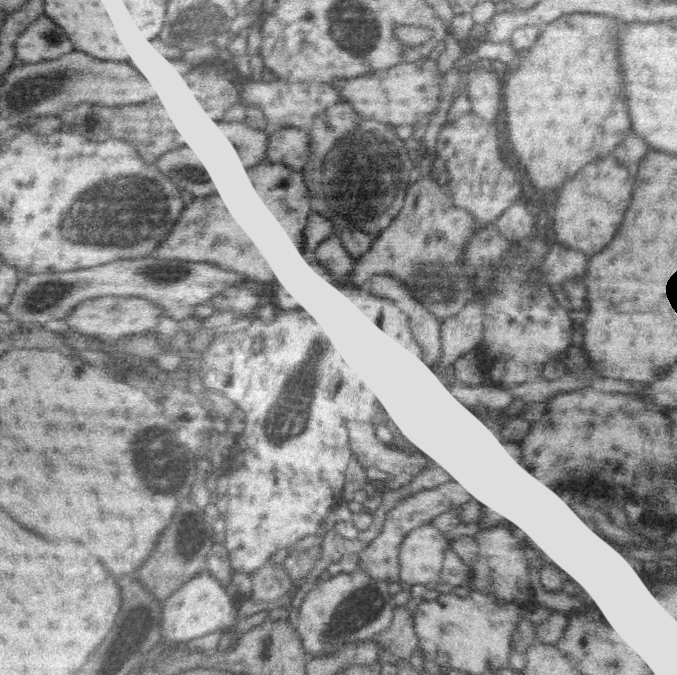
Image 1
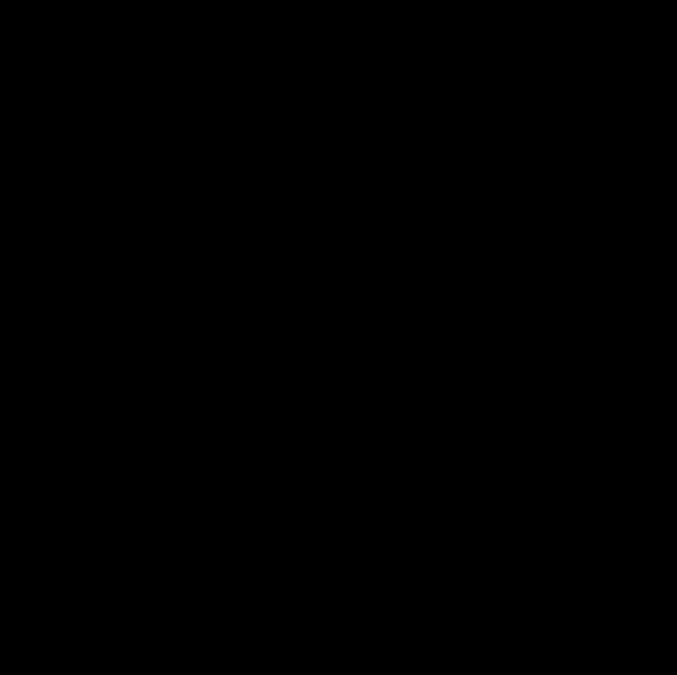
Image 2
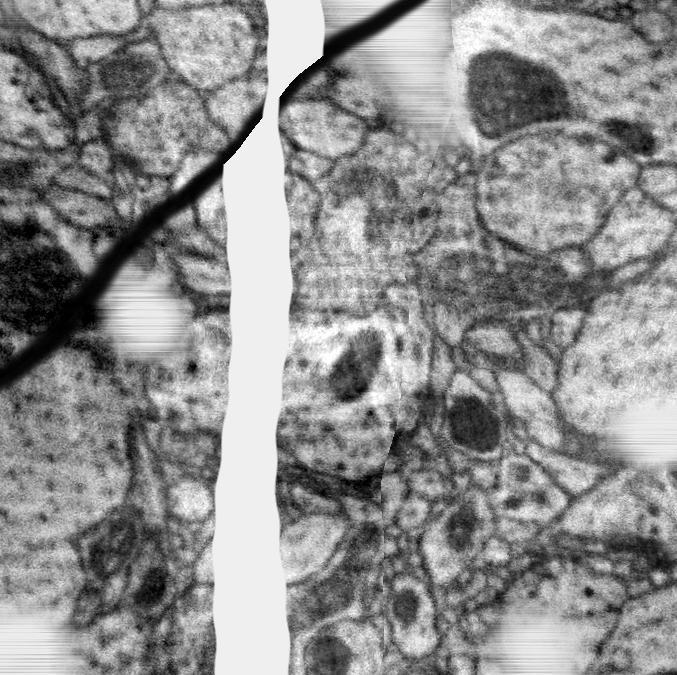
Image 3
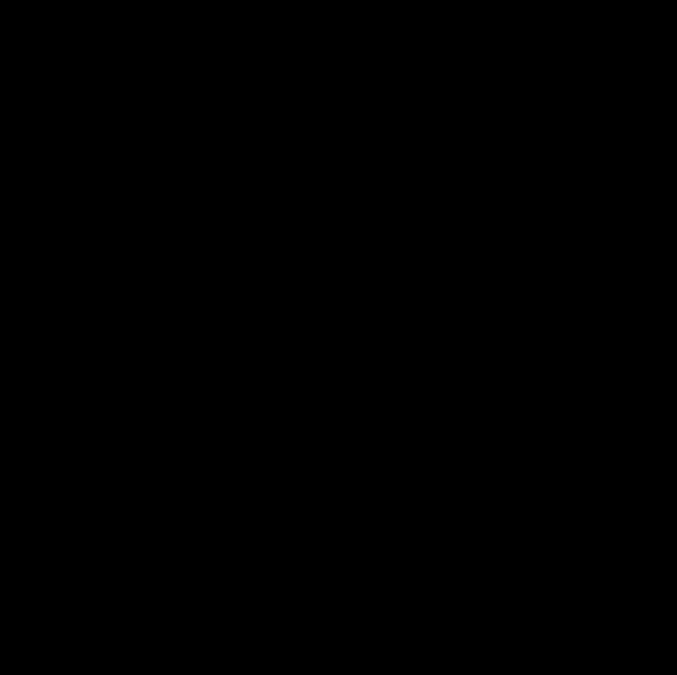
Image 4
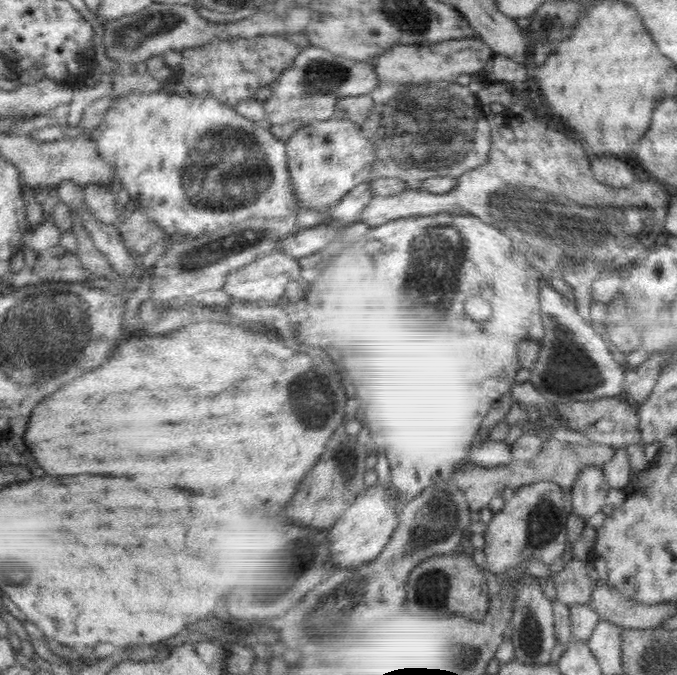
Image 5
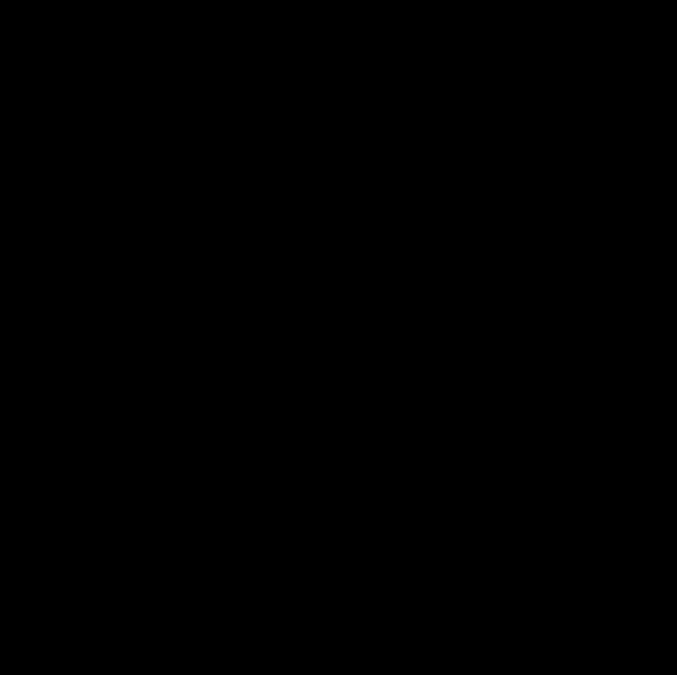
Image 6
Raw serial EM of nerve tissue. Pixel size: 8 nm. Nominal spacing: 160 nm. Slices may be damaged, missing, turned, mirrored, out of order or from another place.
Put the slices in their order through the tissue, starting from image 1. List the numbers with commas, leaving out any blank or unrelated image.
1, 5, 3

